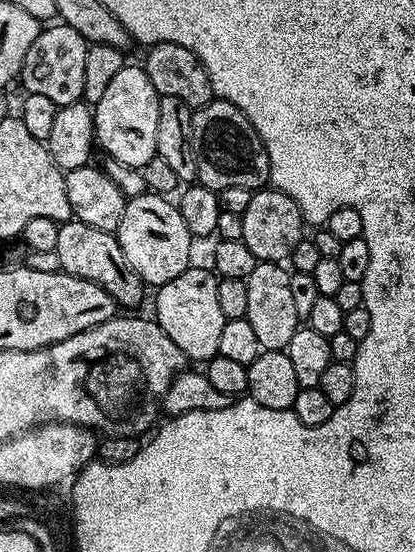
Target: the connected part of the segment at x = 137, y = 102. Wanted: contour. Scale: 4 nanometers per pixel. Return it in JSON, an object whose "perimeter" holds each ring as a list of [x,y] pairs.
{"perimeter":[[[126,63],[116,72],[100,101],[92,105],[94,110],[94,139],[99,150],[102,149],[111,161],[119,161],[133,169],[141,169],[148,159],[152,159],[158,152],[158,132],[162,129],[162,105],[156,87],[146,74],[141,64]]]}

